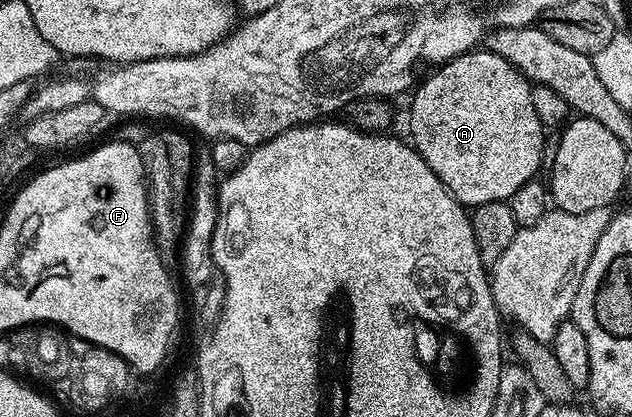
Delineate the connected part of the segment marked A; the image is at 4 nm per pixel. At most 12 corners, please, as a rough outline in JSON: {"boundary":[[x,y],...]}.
{"boundary":[[485,47],[411,93],[413,148],[459,204],[538,176],[531,82]]}

